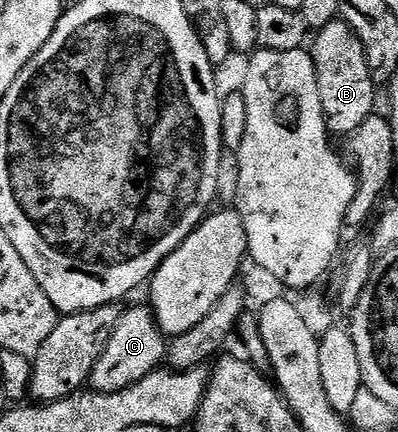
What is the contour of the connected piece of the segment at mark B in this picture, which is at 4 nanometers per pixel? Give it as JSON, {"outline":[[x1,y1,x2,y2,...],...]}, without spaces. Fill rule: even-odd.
{"outline":[[339,19,313,34,308,49,316,67,316,79,320,87,320,103,326,112,326,127,331,134,349,135,375,112,374,92,376,86,368,71,368,59,364,55,364,43,352,31,352,27]]}

